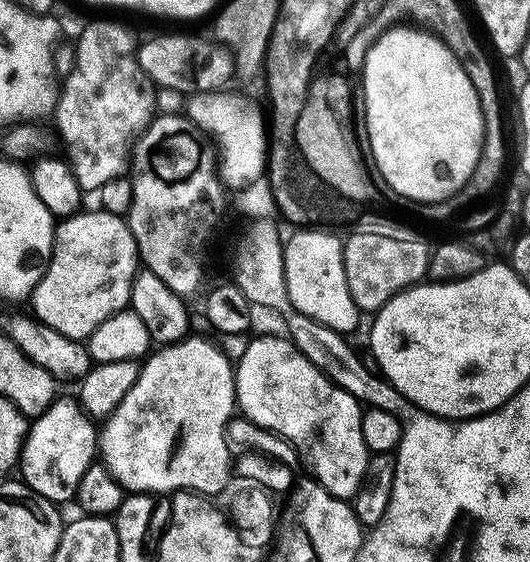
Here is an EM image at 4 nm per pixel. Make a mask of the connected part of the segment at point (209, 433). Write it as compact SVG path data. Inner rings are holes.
M187 336L186 340L179 341L176 345L168 345L151 352L141 362L136 383L124 395L124 399L115 407L113 413L105 418L100 429L100 461L109 469L111 475L121 483L123 490L130 493L152 493L155 495L170 495L175 491L193 491L199 495L211 495L219 488L226 479L226 463L232 458L232 449L228 444L226 436L226 424L232 420L232 414L236 409L236 398L234 395L234 375L232 361L229 361L216 346L202 337Z

